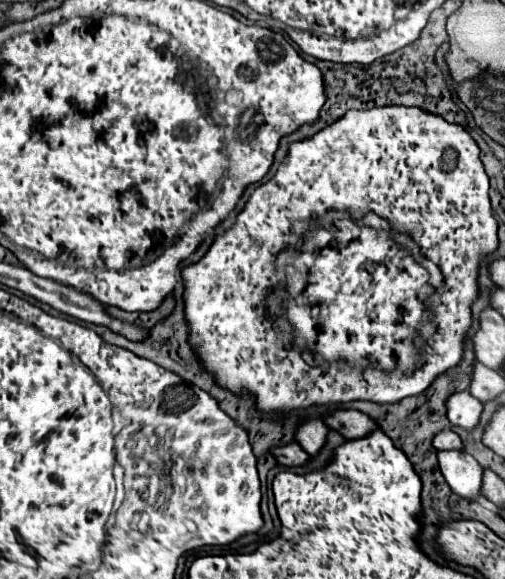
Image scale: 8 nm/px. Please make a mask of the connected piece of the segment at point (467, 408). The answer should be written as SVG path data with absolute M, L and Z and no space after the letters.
M470 392L452 394L446 402L446 408L448 408L450 424L462 430L476 428L482 416L482 404Z

